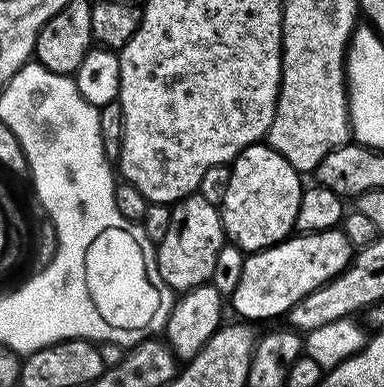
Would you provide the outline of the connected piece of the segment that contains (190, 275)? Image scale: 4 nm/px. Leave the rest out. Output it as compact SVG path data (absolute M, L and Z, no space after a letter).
M191 195L175 201L170 213L171 222L164 239L156 245L158 270L164 283L175 291L195 289L207 284L213 275L217 255L224 244L222 215L217 204L214 205L203 195Z

